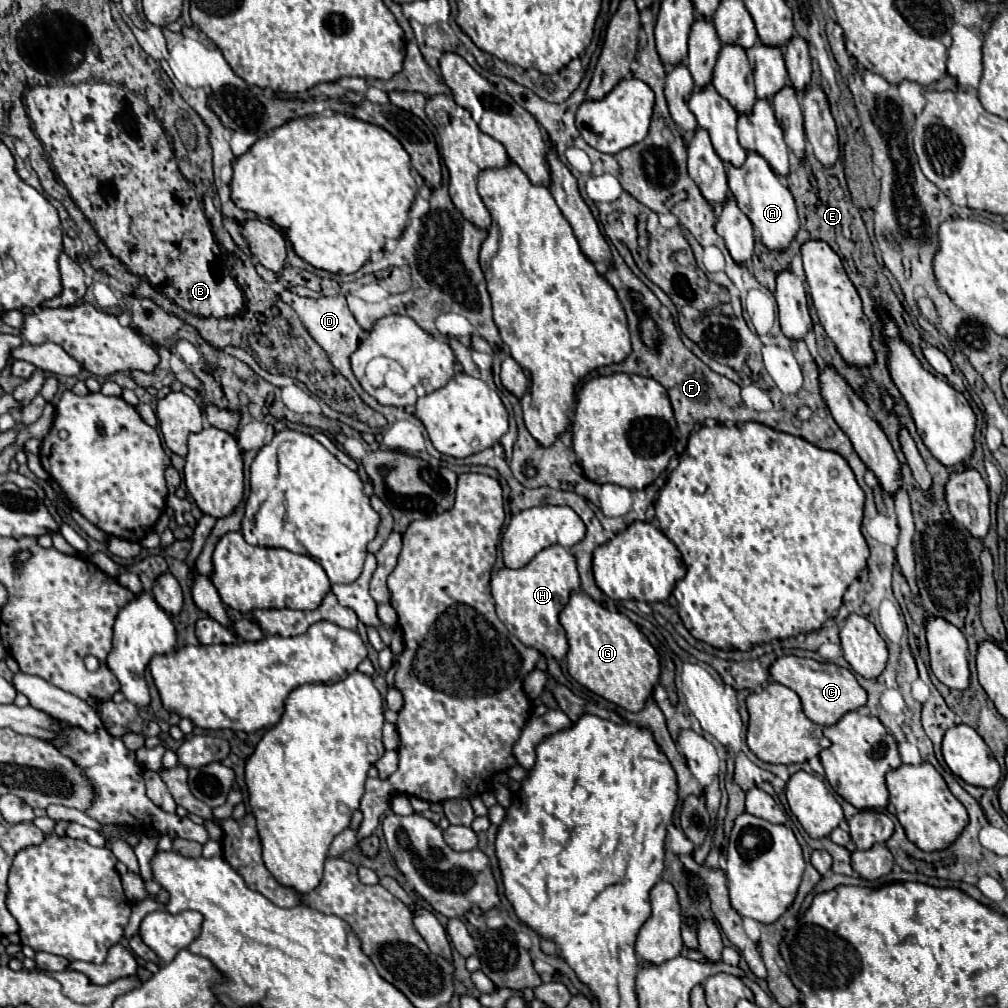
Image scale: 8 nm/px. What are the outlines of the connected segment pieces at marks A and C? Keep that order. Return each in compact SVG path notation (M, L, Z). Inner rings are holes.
M748 152L744 168L726 168L726 174L728 174L730 192L732 192L738 208L748 216L748 220L756 228L760 242L768 250L774 250L774 252L786 250L794 242L794 238L800 230L800 220L798 220L796 204L794 204L790 190L772 172L768 162L762 156L756 156L756 152Z
M782 656L776 662L772 662L770 680L794 690L802 700L804 714L812 722L822 724L822 726L836 724L846 712L856 710L866 704L866 692L856 682L854 674L830 662L816 662L812 658L800 658L800 656Z

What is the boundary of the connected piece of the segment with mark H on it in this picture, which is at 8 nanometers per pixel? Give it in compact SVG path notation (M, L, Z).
M554 544L536 554L524 568L502 568L494 572L490 588L496 602L498 618L522 644L536 648L544 656L552 656L556 660L562 660L566 656L568 642L564 636L564 628L558 622L558 614L566 606L570 592L580 588L580 576L574 556L566 548Z

